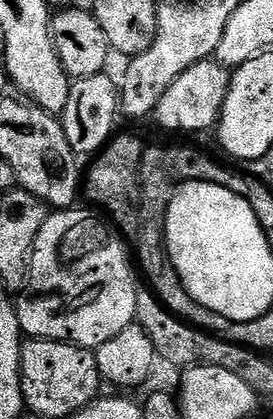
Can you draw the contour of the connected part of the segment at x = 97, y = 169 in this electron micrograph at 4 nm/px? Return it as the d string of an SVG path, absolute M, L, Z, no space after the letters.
M119 134L91 159L92 167L86 170L86 194L88 190L89 200L101 206L99 209L107 215L110 222L112 217L111 225L121 235L129 234L136 241L134 258L138 263L139 273L143 281L145 278L149 282L145 283L151 287L160 303L177 318L193 321L194 312L197 313L200 307L186 292L174 267L166 264L161 219L173 189L182 182L213 182L239 191L244 178L219 166L210 155L203 154L200 150L191 150L188 146L148 146L145 150L140 150L134 135Z

